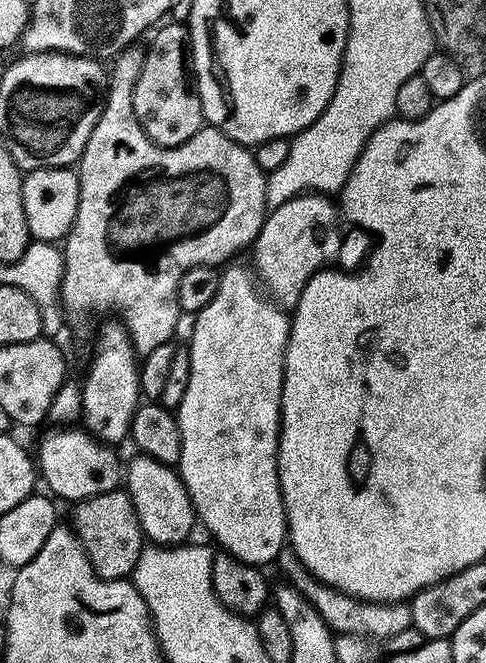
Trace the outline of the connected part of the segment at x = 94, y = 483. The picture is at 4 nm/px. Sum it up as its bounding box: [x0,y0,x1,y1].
[38,430,122,502]

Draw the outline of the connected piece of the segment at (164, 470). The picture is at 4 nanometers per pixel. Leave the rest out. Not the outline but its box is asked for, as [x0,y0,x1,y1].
[126,455,197,546]

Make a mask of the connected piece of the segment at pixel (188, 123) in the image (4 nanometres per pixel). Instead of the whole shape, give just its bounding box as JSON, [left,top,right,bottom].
[134,22,206,148]

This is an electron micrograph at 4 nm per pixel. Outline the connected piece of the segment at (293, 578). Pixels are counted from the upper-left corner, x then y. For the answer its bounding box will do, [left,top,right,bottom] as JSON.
[274,546,412,642]

